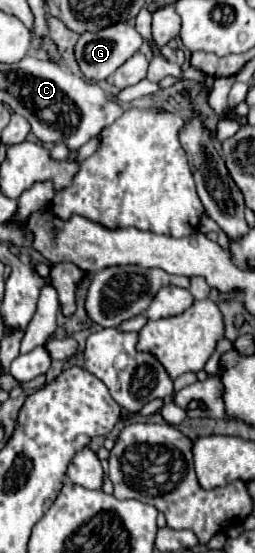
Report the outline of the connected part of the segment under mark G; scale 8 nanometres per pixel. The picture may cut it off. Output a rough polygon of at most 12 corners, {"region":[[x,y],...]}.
{"region":[[133,25],[81,33],[75,59],[87,81],[103,81],[139,51]]}

